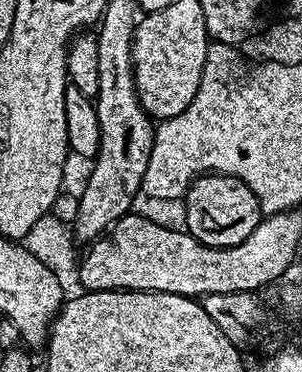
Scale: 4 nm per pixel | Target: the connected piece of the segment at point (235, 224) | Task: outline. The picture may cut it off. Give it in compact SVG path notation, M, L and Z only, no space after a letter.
M207 173L196 177L187 191L185 204L187 204L186 232L214 249L233 247L249 239L249 235L253 235L261 220L259 204L253 191L245 187L241 178L226 177L224 173Z

